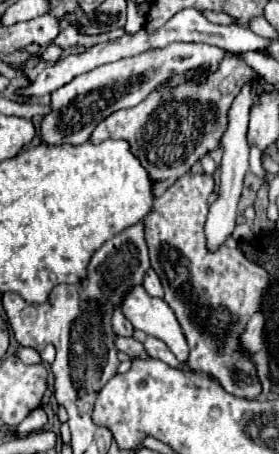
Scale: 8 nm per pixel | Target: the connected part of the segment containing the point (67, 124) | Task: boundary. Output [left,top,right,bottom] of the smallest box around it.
[39,43,225,147]

